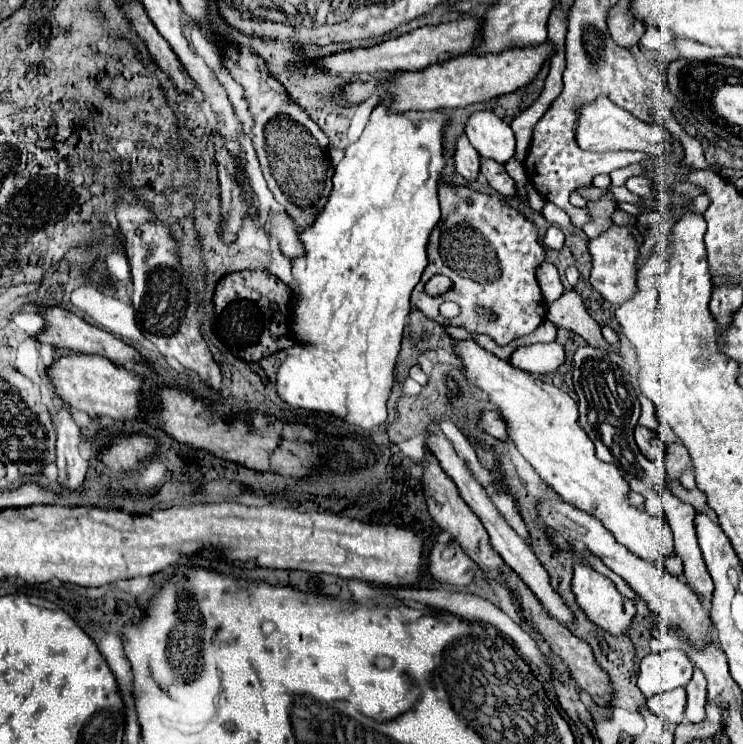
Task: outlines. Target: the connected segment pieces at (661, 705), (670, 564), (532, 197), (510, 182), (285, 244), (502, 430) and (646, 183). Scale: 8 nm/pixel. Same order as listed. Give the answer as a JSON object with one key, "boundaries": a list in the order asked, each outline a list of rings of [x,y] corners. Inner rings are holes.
{"boundaries":[[[[676,688],[647,699],[647,708],[670,724],[680,724],[685,712],[687,696],[683,688]]],[[[675,554],[673,556],[666,558],[664,560],[665,569],[673,574],[674,576],[682,576],[683,575],[683,563],[682,560]]],[[[529,184],[529,204],[531,208],[537,212],[537,214],[543,214],[543,204],[545,204],[545,198]]],[[[481,158],[481,174],[487,178],[489,186],[493,190],[497,190],[499,194],[511,198],[515,196],[515,180],[505,172],[505,168],[501,164],[497,164],[495,160],[487,160]]],[[[283,210],[271,216],[271,226],[267,232],[277,240],[281,254],[285,254],[287,258],[295,260],[295,256],[303,256],[303,244],[299,244],[299,230]]],[[[491,410],[483,412],[481,426],[485,428],[487,434],[491,434],[491,436],[495,436],[499,440],[507,438],[507,422],[503,420],[503,416],[499,416],[499,412],[491,412]]],[[[635,176],[635,178],[629,178],[625,186],[627,186],[633,194],[639,194],[641,198],[649,198],[649,196],[653,196],[651,180],[649,180],[649,178],[645,178],[645,176]]]]}

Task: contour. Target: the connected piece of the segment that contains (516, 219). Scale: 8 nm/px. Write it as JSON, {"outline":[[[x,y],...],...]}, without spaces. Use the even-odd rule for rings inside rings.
{"outline":[[[441,184],[439,202],[443,218],[431,234],[427,250],[429,266],[411,294],[411,304],[439,324],[461,326],[467,332],[487,334],[501,346],[531,334],[547,316],[545,300],[535,278],[535,268],[545,260],[545,248],[539,244],[535,224],[513,210],[507,202],[481,194],[473,188]],[[433,274],[449,276],[453,280],[453,288],[437,298],[427,296],[423,286]],[[445,300],[453,300],[461,306],[461,314],[457,318],[443,318],[439,314],[439,306]],[[477,306],[491,308],[499,314],[499,320],[481,320],[475,312]]]}

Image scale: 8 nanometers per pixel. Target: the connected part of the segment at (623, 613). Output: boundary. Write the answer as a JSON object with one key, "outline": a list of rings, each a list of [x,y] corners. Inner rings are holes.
{"outline":[[[575,556],[575,576],[573,576],[573,592],[577,596],[579,606],[585,610],[585,614],[589,616],[591,622],[595,622],[599,628],[611,632],[613,636],[621,636],[629,630],[631,626],[631,618],[635,616],[635,602],[631,598],[623,598],[621,592],[617,592],[615,584],[595,572],[593,568],[587,568],[587,564],[583,564],[583,560],[579,560],[579,556]]]}

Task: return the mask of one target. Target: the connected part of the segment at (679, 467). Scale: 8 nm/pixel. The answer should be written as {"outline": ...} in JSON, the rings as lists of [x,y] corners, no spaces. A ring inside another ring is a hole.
{"outline":[[[679,442],[671,444],[667,448],[667,456],[665,456],[665,466],[667,466],[667,474],[669,478],[681,478],[683,470],[691,466],[691,458],[687,454],[687,448]]]}

